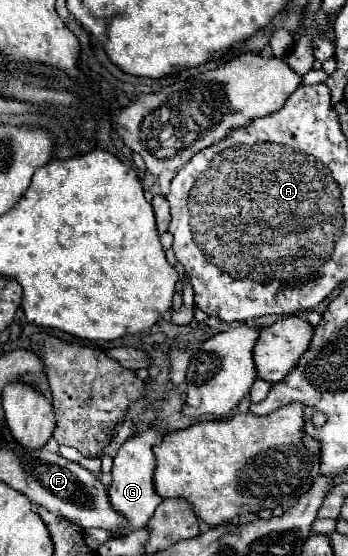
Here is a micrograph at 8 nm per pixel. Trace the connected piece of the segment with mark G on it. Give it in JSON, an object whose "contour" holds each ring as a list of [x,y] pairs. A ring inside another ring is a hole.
{"contour":[[[148,426],[144,432],[130,436],[118,450],[118,454],[114,456],[114,466],[112,466],[112,484],[108,488],[110,494],[110,502],[114,504],[114,508],[118,512],[122,512],[132,528],[142,528],[148,524],[150,516],[154,514],[156,506],[162,502],[162,496],[154,490],[154,468],[156,468],[156,456],[152,452],[152,448],[162,442],[166,436],[166,430],[162,430],[160,426]]]}

